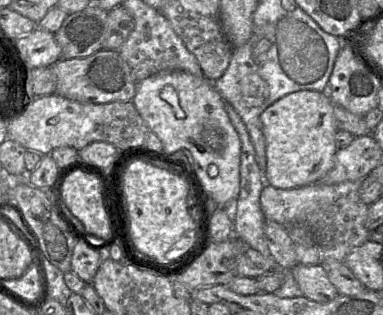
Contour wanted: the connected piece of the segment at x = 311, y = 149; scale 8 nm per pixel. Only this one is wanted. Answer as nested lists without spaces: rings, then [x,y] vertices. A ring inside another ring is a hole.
[[[314,90],[289,93],[269,105],[260,115],[266,145],[266,184],[292,189],[313,184],[334,165],[337,132],[334,103],[328,95]]]

